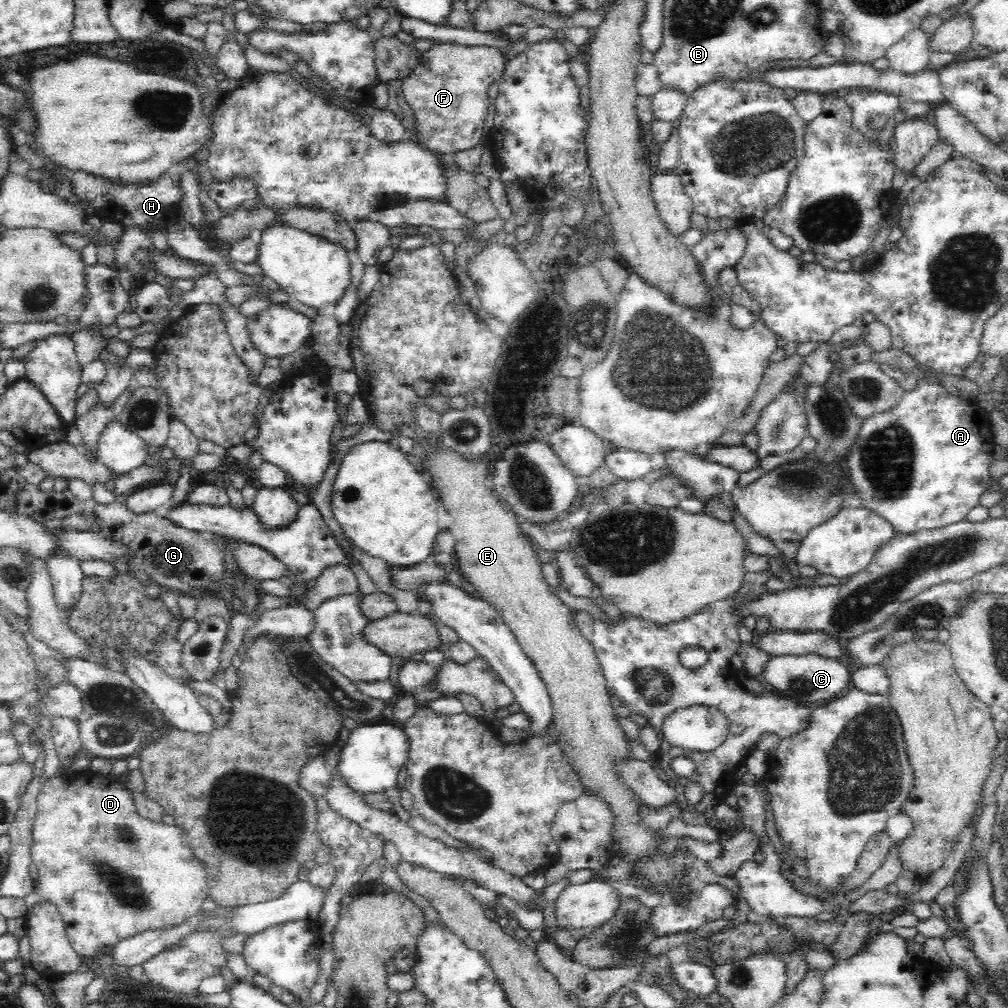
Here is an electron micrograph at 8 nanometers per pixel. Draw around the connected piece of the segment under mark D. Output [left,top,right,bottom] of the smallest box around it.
[30,774,209,961]

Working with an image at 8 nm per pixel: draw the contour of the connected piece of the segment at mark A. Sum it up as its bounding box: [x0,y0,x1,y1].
[845,381,995,535]

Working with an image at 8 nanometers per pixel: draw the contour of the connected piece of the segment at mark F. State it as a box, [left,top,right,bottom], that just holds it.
[401,42,508,157]

